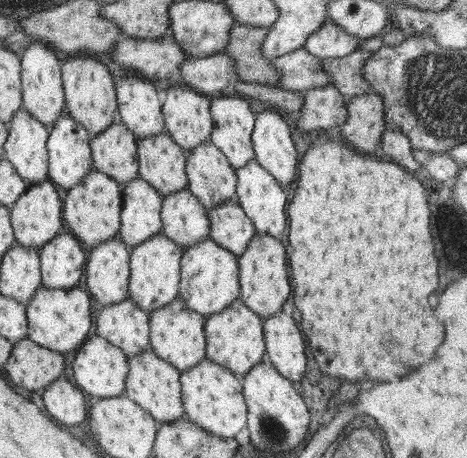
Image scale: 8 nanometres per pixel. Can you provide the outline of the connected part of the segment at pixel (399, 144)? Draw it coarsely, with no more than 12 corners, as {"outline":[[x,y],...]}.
{"outline":[[385,129],[381,151],[411,172],[423,170],[412,156],[410,138]]}

